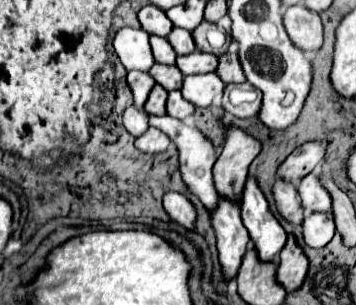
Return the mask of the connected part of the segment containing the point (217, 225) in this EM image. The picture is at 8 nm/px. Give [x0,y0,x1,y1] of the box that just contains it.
[212,198,250,278]

